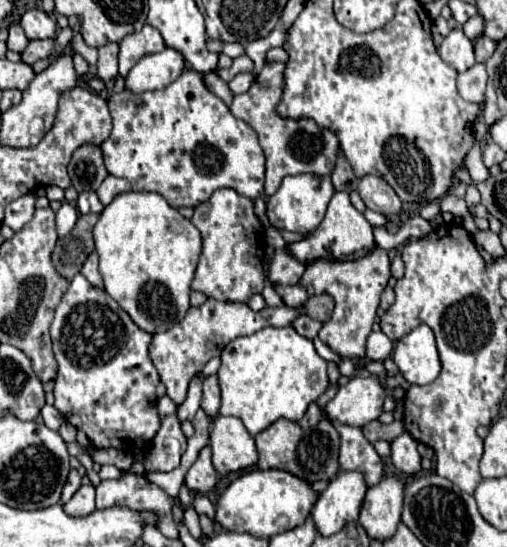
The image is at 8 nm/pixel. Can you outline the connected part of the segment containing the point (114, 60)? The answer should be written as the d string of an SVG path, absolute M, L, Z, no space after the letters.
M110 42L100 48L98 58L98 78L104 82L110 82L118 76L118 44Z

